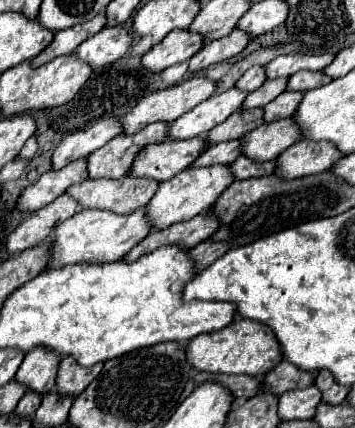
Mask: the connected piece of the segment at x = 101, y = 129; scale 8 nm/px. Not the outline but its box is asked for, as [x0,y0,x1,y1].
[52,117,122,169]

